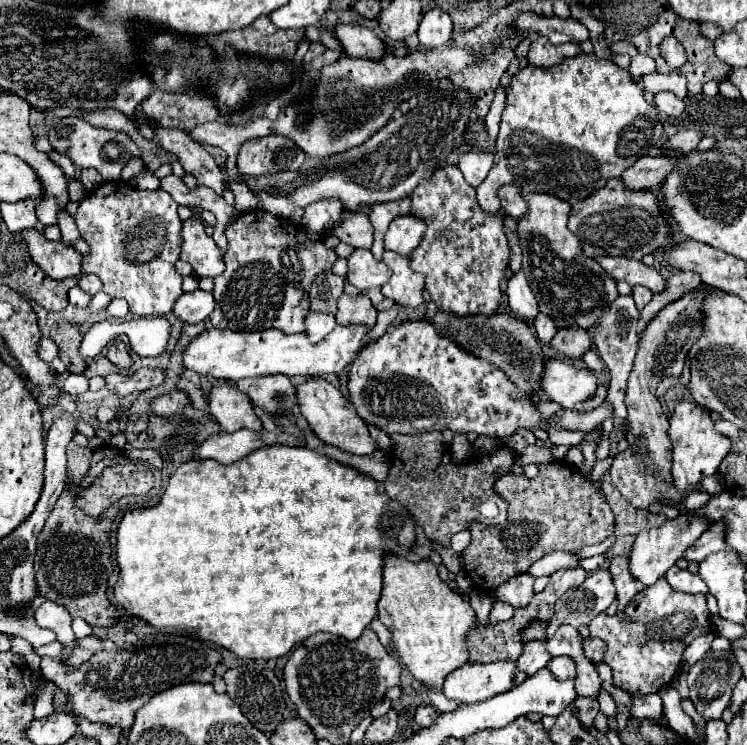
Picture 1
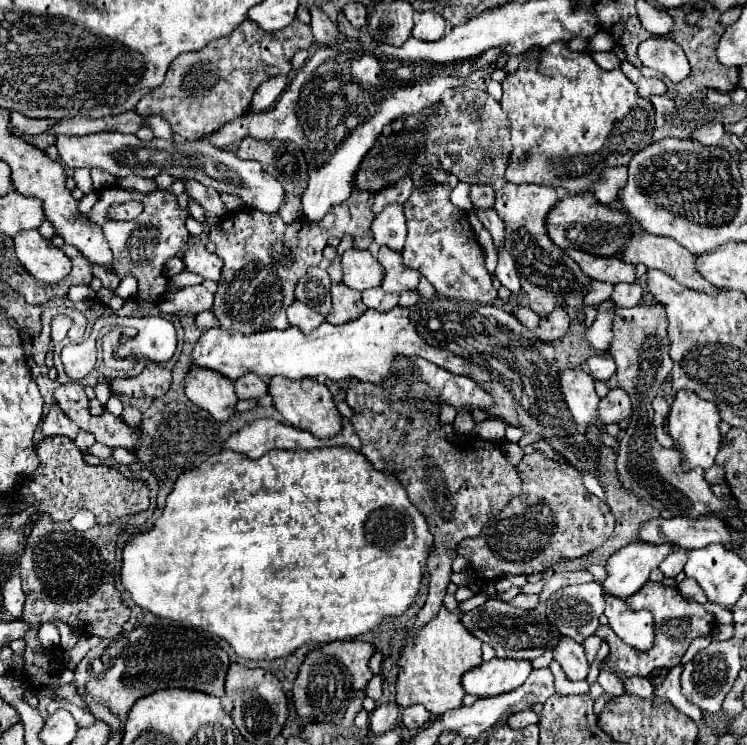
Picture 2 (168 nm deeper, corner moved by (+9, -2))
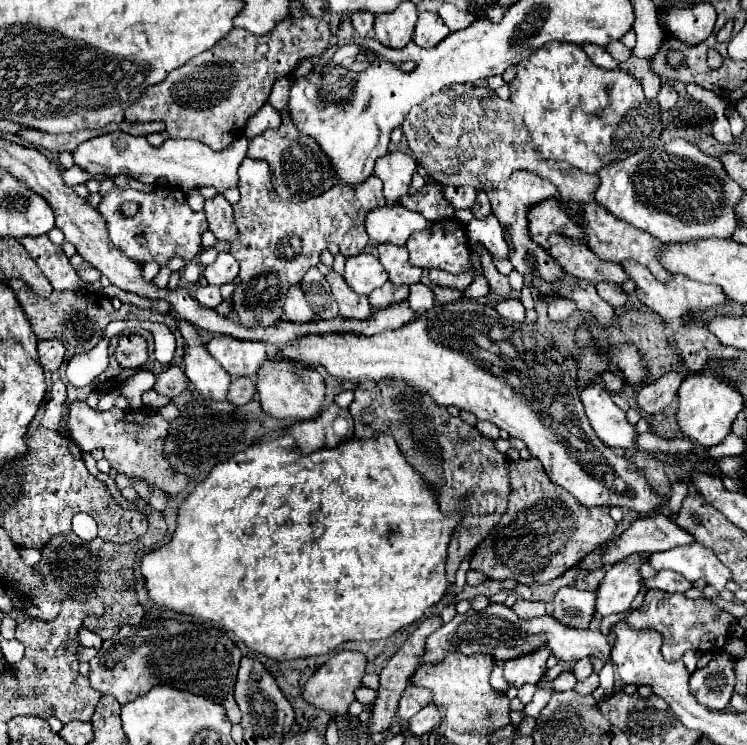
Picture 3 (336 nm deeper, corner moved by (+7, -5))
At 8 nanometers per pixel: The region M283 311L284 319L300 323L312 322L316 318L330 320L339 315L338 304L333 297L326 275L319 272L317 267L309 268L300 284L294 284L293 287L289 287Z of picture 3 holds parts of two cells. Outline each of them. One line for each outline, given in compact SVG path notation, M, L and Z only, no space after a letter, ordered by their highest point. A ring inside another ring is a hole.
M317 267L307 270L300 286L306 301L318 319L330 320L339 315L338 304L333 297L326 275L319 272Z
M294 284L293 287L289 287L283 311L283 318L291 322L306 323L312 322L317 318L315 312L306 301L300 284Z

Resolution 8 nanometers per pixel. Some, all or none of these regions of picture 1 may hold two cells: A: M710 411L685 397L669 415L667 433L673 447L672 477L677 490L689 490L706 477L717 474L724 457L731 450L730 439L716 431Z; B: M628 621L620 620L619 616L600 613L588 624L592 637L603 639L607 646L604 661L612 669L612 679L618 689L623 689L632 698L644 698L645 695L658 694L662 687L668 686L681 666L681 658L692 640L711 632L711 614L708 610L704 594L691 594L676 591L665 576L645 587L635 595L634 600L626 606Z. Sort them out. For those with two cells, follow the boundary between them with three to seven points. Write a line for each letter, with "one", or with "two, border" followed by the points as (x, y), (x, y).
A: one
B: one

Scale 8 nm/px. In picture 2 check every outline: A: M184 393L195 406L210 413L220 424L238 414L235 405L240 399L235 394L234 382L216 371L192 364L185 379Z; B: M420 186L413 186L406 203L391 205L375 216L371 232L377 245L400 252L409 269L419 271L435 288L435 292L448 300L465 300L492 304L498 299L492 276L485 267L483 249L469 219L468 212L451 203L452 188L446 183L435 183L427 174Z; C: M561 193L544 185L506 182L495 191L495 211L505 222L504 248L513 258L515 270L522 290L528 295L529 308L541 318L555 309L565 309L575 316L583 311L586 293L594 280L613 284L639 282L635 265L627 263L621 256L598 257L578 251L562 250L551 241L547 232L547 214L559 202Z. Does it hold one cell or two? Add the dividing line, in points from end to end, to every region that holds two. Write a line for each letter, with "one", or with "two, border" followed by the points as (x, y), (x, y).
A: one
B: two, border (402, 205), (406, 235), (400, 252)
C: two, border (566, 250), (578, 266), (593, 280)

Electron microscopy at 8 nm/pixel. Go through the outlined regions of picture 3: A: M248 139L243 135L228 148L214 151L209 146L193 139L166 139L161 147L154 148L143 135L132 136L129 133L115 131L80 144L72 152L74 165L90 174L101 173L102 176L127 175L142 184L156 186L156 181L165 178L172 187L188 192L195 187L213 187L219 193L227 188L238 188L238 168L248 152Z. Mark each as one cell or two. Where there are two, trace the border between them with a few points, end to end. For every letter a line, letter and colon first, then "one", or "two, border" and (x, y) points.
A: one

